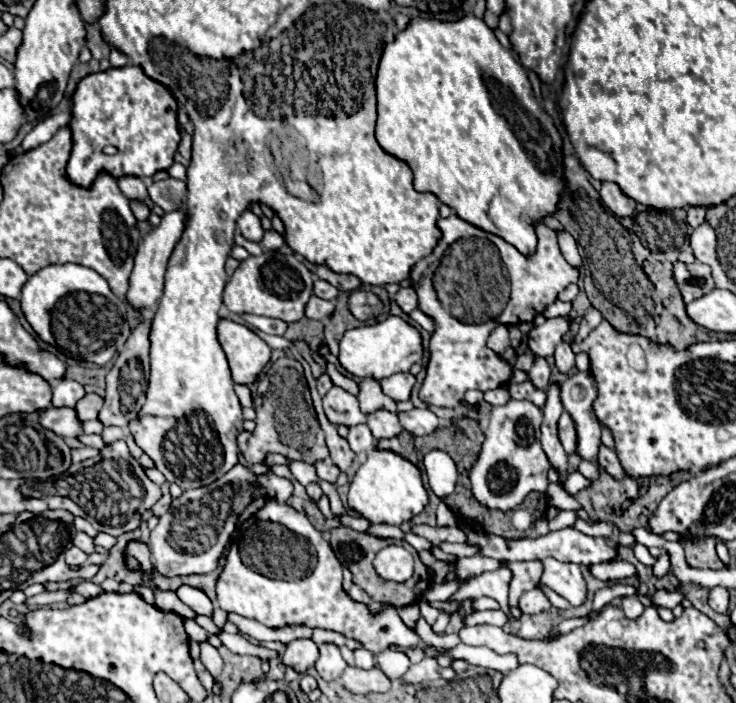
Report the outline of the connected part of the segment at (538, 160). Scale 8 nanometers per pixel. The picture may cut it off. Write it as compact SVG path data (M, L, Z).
M466 16L458 22L440 22L440 20L424 20L424 18L414 18L410 26L396 34L396 40L384 48L384 56L380 60L378 68L378 78L376 78L376 94L378 94L378 124L376 124L376 140L378 144L392 156L404 160L412 172L414 172L414 188L418 192L430 192L434 194L440 202L450 206L456 216L466 220L468 224L496 234L516 246L524 256L530 256L536 252L536 224L542 222L544 216L554 216L558 212L558 202L564 196L566 190L566 180L564 180L564 162L562 162L562 138L560 132L556 130L556 124L542 106L538 104L532 86L528 82L528 76L524 68L518 64L518 60L496 40L494 32L484 24L484 20L476 16Z

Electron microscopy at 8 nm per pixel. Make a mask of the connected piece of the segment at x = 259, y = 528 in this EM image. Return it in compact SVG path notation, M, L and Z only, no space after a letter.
M268 500L256 516L240 526L238 548L230 548L228 564L224 566L216 584L218 606L222 610L258 620L268 628L306 624L334 630L346 638L362 642L372 654L380 654L390 644L420 644L420 636L414 630L400 630L400 616L396 608L370 614L364 604L348 598L348 594L342 590L342 564L336 560L332 548L328 548L328 540L304 514L296 512L288 504Z

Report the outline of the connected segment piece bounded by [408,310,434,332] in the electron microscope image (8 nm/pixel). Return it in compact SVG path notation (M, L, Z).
M412 310L408 316L410 316L420 328L424 328L426 332L432 332L432 330L434 330L434 322L432 322L432 318L426 316L426 314L422 314L420 310Z

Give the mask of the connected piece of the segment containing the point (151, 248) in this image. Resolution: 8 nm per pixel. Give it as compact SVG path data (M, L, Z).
M184 208L176 210L176 212L168 212L162 216L162 222L158 228L154 228L152 232L148 232L140 246L138 246L138 254L134 260L134 270L130 276L130 290L126 294L128 304L138 310L154 310L160 296L162 296L162 288L164 288L164 272L166 272L166 264L168 264L168 256L172 254L172 248L176 246L176 240L180 240L184 230Z

